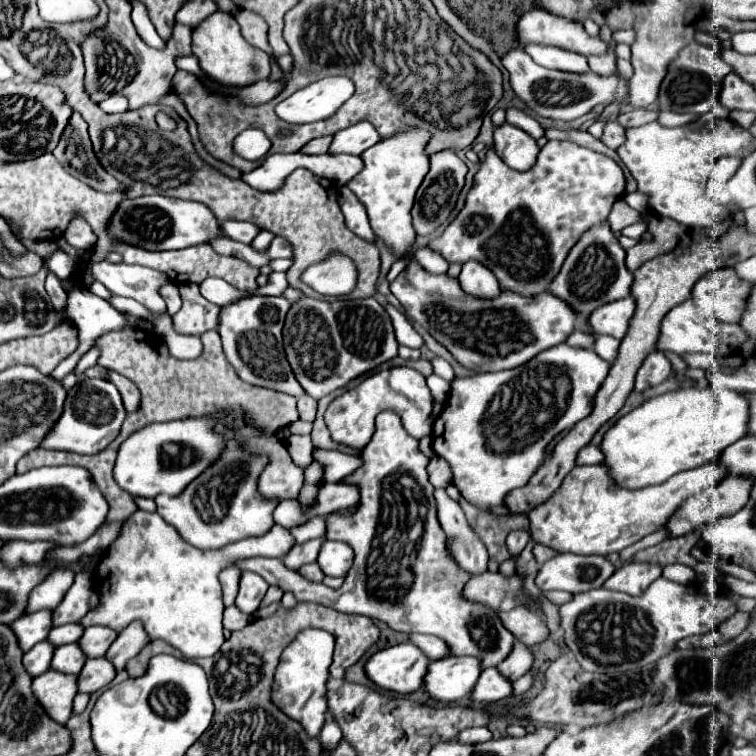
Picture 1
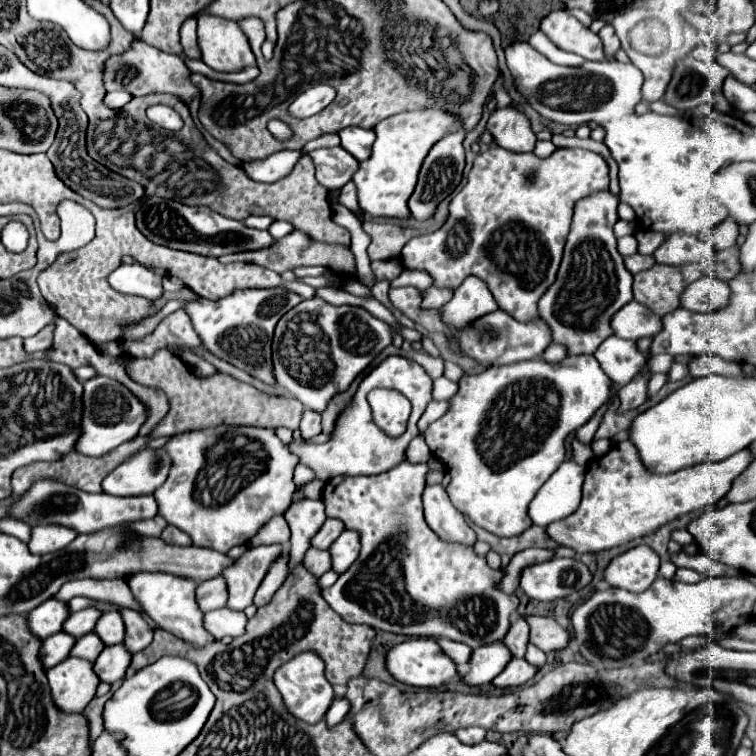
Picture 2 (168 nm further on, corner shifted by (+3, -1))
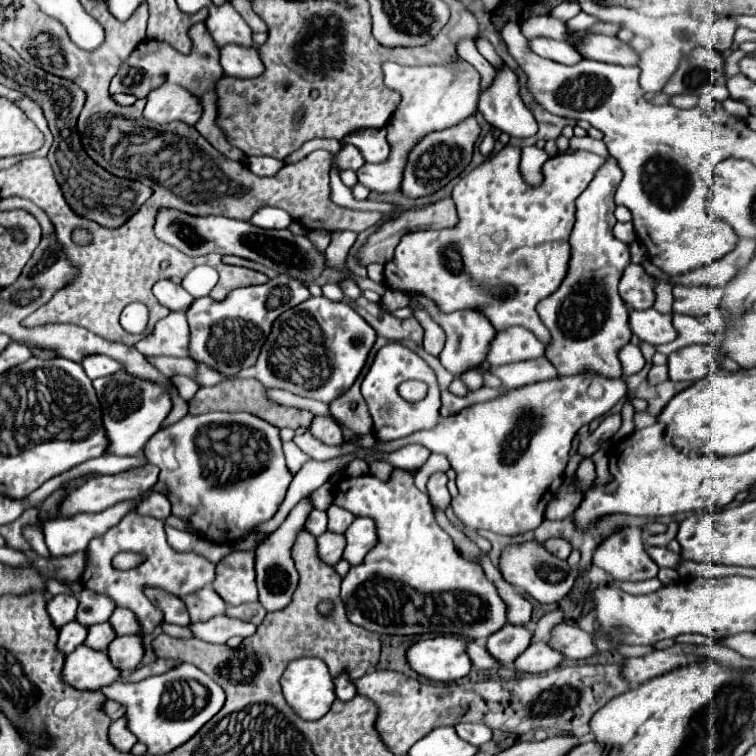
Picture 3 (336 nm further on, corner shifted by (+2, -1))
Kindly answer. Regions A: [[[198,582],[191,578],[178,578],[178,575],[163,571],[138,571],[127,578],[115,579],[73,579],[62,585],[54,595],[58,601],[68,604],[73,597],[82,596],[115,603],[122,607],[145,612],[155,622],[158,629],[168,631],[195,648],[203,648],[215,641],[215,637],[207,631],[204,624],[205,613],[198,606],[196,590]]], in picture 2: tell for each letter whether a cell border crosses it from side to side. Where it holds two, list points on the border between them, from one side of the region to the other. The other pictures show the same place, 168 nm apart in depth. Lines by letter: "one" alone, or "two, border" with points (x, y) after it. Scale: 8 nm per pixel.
A: two, border (126, 578), (127, 586), (142, 611)

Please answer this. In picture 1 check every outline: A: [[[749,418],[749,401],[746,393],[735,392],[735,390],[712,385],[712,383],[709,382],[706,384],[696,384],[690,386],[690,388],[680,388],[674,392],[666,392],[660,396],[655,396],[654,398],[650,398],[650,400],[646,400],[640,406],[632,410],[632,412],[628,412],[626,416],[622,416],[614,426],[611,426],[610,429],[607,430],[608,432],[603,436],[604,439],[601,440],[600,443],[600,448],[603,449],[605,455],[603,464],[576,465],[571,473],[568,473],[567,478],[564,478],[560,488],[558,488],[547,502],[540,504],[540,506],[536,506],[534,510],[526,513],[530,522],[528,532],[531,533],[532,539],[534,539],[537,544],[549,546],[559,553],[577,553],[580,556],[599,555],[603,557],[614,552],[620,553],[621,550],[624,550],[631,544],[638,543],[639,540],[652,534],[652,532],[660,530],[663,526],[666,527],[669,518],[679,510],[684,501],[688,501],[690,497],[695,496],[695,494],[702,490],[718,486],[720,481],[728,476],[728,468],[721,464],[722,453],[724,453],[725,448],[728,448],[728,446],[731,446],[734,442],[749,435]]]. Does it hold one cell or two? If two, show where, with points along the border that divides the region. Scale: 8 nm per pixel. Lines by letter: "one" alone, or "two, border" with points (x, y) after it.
A: two, border (720, 461), (679, 471), (662, 483), (634, 489), (619, 485), (608, 473), (605, 462)

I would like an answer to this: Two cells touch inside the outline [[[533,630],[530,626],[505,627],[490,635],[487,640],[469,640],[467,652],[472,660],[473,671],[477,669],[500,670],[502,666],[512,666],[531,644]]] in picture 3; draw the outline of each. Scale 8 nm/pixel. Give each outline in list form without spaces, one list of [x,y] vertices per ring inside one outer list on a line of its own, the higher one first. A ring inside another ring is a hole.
[[[506,624],[487,638],[487,651],[503,666],[512,666],[516,658],[529,647],[532,636],[530,626]]]
[[[485,639],[469,640],[467,652],[472,660],[474,672],[477,672],[477,669],[494,669],[494,667],[496,670],[500,670],[503,666],[487,651],[487,640]]]

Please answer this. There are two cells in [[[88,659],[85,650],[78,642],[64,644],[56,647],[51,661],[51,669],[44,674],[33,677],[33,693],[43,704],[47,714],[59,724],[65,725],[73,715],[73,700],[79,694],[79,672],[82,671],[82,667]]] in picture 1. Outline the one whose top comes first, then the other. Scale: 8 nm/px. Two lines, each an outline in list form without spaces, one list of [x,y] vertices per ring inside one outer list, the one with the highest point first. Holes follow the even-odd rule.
[[[78,642],[64,644],[56,647],[51,661],[51,669],[64,672],[64,674],[79,675],[88,659],[85,650],[81,648]]]
[[[49,669],[33,677],[32,690],[47,714],[65,725],[73,715],[74,697],[79,694],[79,675]]]

